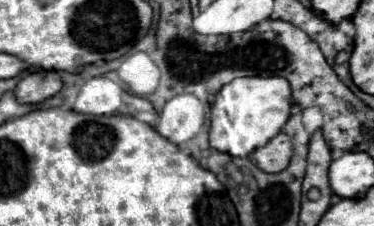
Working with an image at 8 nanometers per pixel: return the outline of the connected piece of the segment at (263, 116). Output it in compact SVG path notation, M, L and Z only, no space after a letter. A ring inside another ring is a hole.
M251 76L235 78L225 84L211 106L211 126L209 126L209 144L231 156L249 156L259 146L265 146L275 134L281 132L289 118L291 110L291 88L285 78L271 76Z

